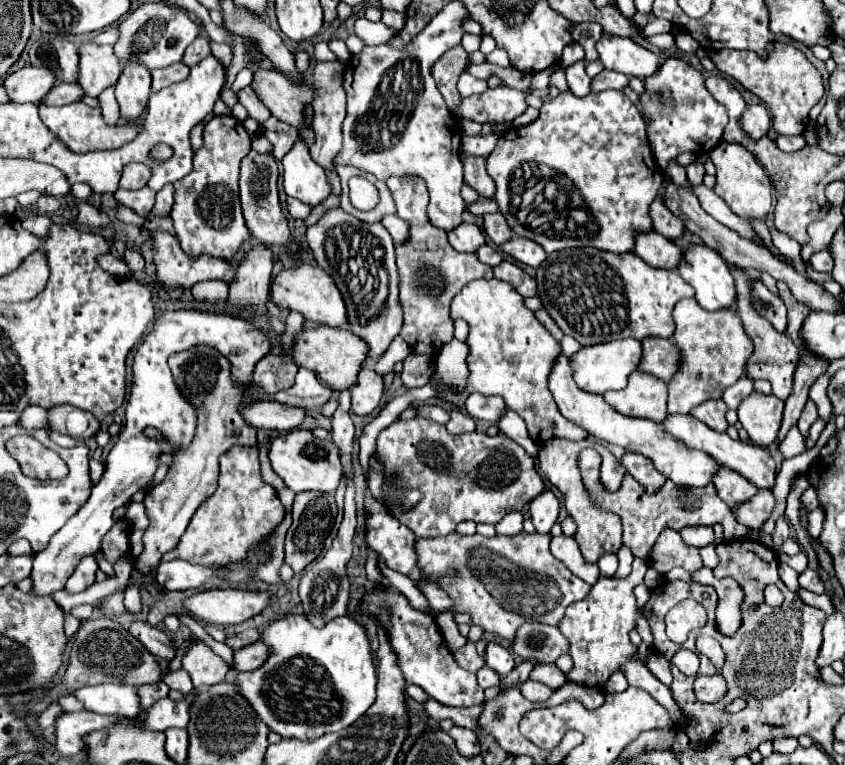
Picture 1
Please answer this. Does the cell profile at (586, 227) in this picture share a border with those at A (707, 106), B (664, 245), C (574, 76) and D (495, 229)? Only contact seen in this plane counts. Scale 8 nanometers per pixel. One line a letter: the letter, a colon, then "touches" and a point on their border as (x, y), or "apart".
A: touches (648, 141)
B: touches (636, 233)
C: touches (578, 96)
D: touches (506, 221)

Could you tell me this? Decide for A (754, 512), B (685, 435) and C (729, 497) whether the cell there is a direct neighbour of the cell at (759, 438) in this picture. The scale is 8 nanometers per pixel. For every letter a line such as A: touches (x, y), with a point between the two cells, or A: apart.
A: apart
B: touches (757, 444)
C: apart

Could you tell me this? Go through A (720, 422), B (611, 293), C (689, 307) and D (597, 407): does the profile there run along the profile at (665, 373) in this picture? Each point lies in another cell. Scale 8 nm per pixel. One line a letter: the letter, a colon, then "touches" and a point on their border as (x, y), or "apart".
A: apart
B: touches (656, 336)
C: touches (679, 357)
D: apart

